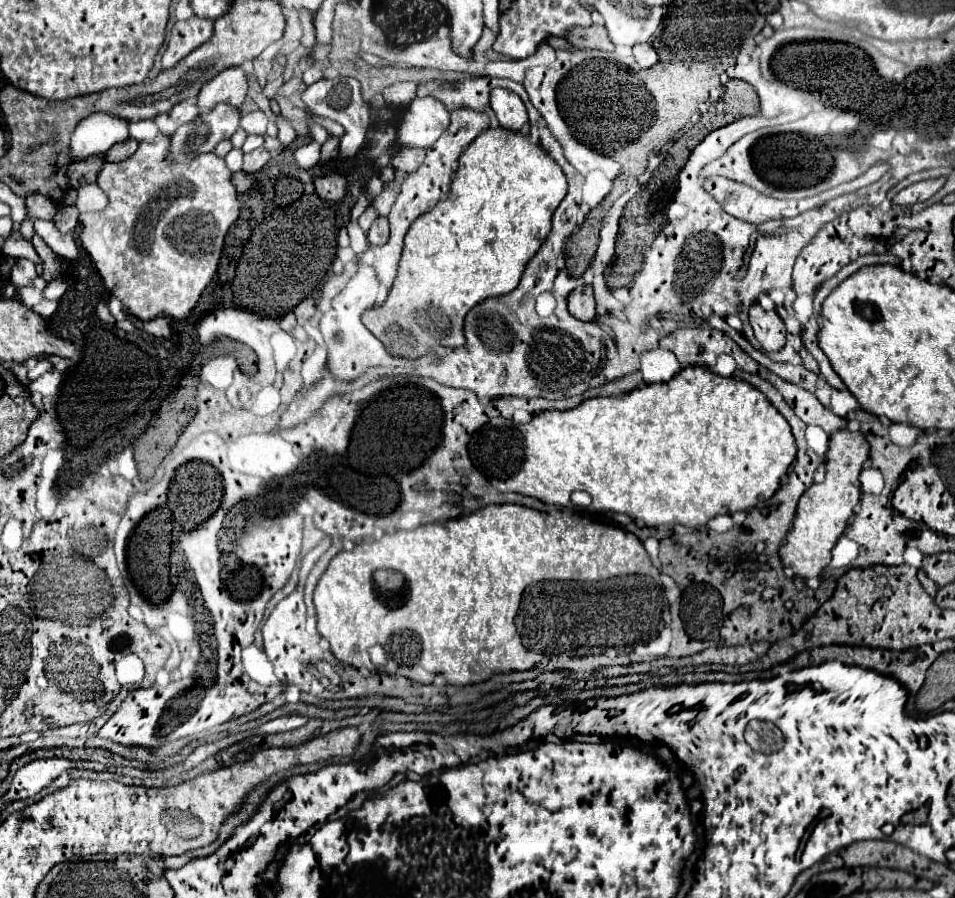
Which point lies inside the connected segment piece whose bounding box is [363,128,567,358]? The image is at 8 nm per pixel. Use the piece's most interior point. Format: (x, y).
(474, 245)

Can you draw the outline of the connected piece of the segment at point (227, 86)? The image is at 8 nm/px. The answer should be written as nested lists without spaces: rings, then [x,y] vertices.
[[[227,68],[203,86],[203,90],[197,96],[197,106],[201,112],[211,110],[221,102],[241,108],[245,96],[247,96],[247,78],[243,74],[243,68]]]

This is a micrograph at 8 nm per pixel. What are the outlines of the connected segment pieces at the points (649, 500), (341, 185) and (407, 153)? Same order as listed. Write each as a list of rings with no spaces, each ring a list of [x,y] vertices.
[[[689,366],[689,368],[681,370],[675,378],[671,378],[669,382],[647,384],[643,388],[637,388],[637,390],[625,394],[623,398],[613,398],[613,396],[591,398],[573,410],[563,410],[563,412],[545,410],[545,412],[535,414],[529,424],[511,424],[507,418],[491,418],[483,428],[479,428],[479,434],[475,432],[473,440],[475,438],[477,438],[477,444],[473,442],[473,448],[469,444],[469,456],[475,464],[475,468],[481,474],[485,474],[485,478],[489,478],[489,482],[499,492],[517,492],[523,496],[537,498],[543,504],[557,504],[557,506],[569,508],[571,506],[571,500],[569,500],[571,492],[585,490],[593,498],[593,504],[591,504],[593,512],[621,512],[621,514],[627,514],[633,520],[637,520],[637,526],[641,528],[681,524],[685,528],[699,530],[699,528],[705,528],[707,522],[719,514],[735,514],[735,512],[749,510],[749,508],[757,506],[761,500],[769,500],[779,490],[781,478],[787,474],[787,470],[797,454],[791,426],[775,410],[775,406],[771,406],[771,402],[767,402],[767,398],[763,398],[763,394],[759,394],[759,390],[751,388],[751,384],[747,384],[743,380],[717,376],[717,374],[709,372],[709,368],[705,368],[705,366]]]
[[[339,174],[315,178],[313,184],[315,184],[317,194],[321,198],[325,198],[325,200],[341,200],[345,196],[345,192],[347,192],[347,182]]]
[[[401,150],[395,154],[393,162],[395,168],[401,168],[403,172],[413,172],[421,164],[421,150]]]

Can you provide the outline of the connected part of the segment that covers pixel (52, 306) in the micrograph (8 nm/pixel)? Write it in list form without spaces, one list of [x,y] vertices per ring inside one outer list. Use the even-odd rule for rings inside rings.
[[[41,300],[37,306],[33,306],[33,310],[37,312],[37,314],[41,314],[43,318],[51,318],[53,316],[53,312],[57,310],[57,306],[59,306],[59,302],[53,302],[53,300]]]

